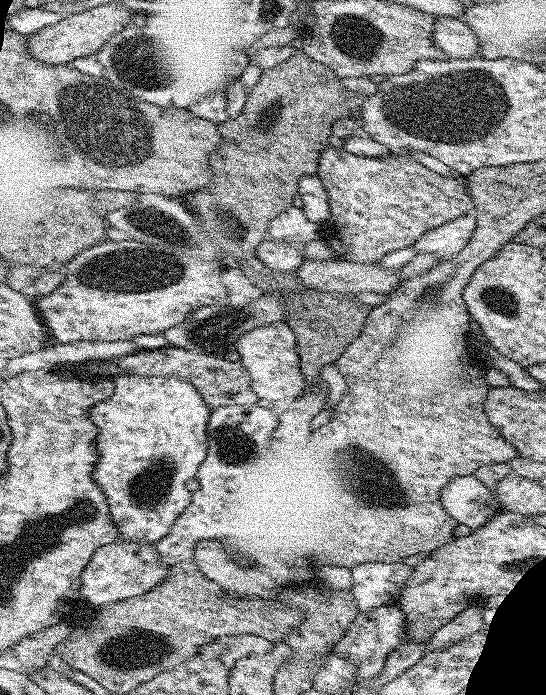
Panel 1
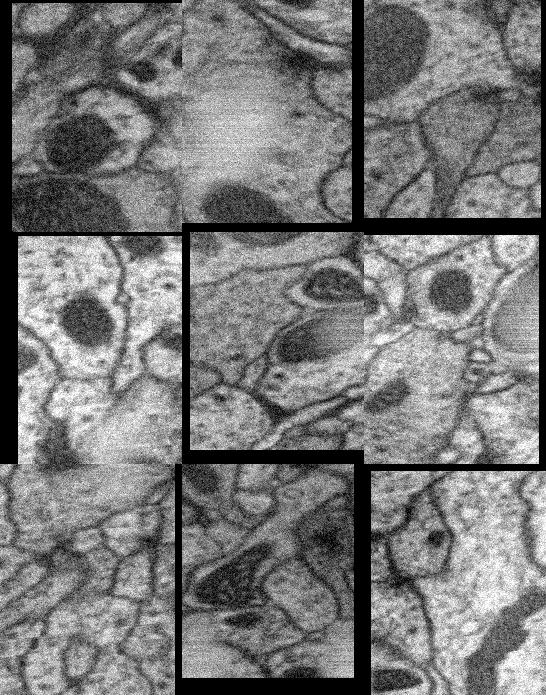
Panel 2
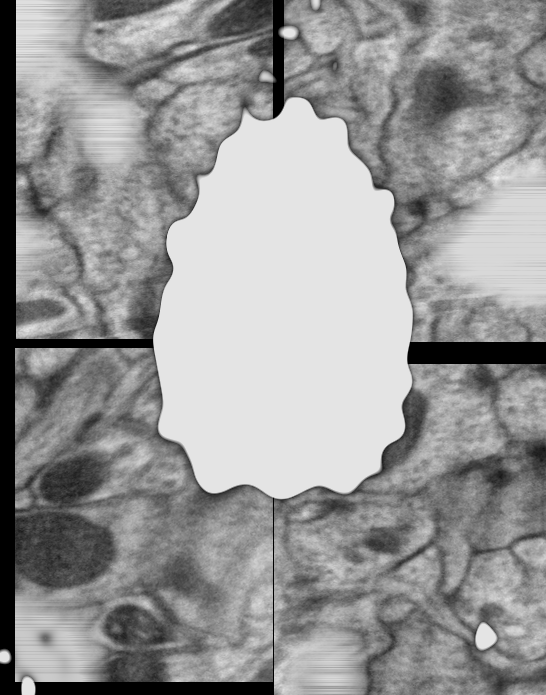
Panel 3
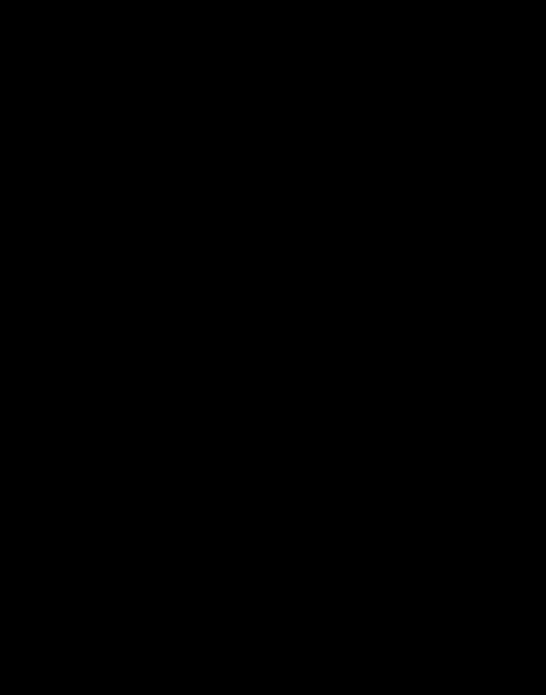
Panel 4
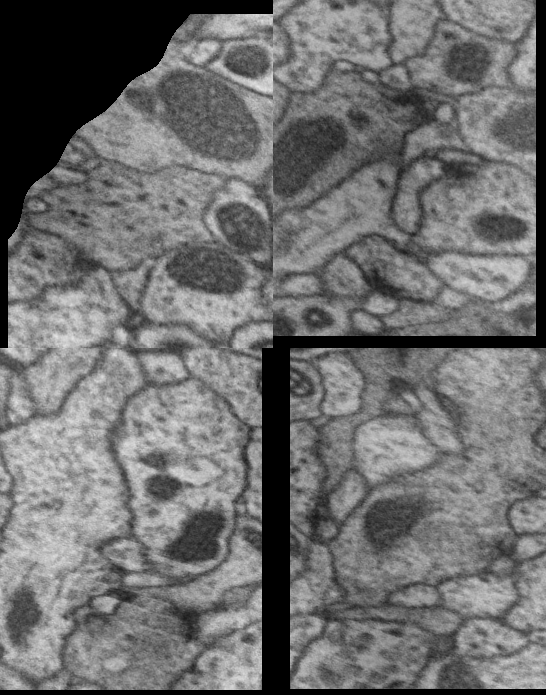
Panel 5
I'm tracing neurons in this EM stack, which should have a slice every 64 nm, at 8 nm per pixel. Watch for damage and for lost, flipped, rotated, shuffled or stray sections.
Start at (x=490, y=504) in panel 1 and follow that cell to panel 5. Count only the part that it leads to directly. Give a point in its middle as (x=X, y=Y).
(x=541, y=516)

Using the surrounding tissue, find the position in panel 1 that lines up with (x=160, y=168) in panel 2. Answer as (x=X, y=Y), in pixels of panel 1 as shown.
(x=203, y=114)

